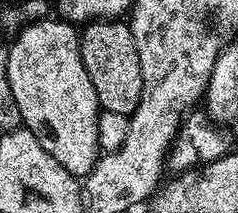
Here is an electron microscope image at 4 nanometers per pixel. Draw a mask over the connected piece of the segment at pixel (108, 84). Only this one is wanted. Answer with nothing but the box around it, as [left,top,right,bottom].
[79,20,144,116]

